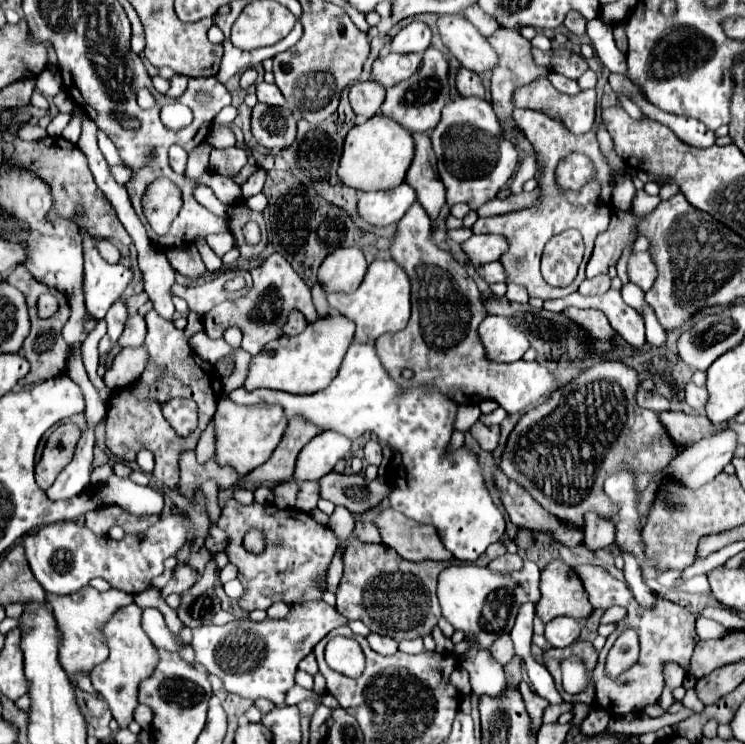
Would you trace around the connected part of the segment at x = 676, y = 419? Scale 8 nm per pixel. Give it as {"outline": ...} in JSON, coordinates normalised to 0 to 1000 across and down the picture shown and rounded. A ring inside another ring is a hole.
{"outline":[[[885,554],[885,565],[893,573],[898,589],[903,589],[903,594],[909,594],[909,599],[925,602],[930,594],[944,591],[946,586],[957,583],[960,573],[957,567],[952,567],[952,562],[946,556],[938,559],[922,559],[917,554]]]}

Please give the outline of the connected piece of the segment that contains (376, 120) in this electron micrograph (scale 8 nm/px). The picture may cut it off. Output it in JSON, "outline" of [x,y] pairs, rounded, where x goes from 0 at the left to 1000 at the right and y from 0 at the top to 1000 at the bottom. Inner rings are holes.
{"outline":[[[506,153],[468,175],[455,220],[455,237],[466,250],[477,255],[522,255],[544,242],[544,234],[554,218],[554,207],[554,180],[549,180],[544,169],[533,169],[528,159]]]}

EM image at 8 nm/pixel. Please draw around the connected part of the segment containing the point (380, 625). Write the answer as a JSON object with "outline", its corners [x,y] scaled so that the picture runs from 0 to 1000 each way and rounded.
{"outline":[[[474,726],[460,747],[463,772],[458,785],[452,788],[452,823],[466,833],[485,833],[498,849],[525,855],[530,860],[538,858],[560,858],[570,855],[587,841],[592,831],[589,806],[587,806],[587,774],[605,758],[616,758],[613,753],[603,755],[549,755],[541,753],[528,737],[517,731],[490,731]]]}

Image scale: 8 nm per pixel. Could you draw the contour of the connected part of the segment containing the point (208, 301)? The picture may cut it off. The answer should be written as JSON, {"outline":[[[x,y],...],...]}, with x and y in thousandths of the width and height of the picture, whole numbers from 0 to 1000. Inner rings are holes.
{"outline":[[[297,368],[289,376],[275,379],[270,384],[240,384],[240,382],[235,382],[232,384],[232,395],[246,401],[259,419],[272,425],[286,411],[291,411],[294,406],[305,403],[305,392],[299,390],[302,379],[305,379],[305,368]]]}

